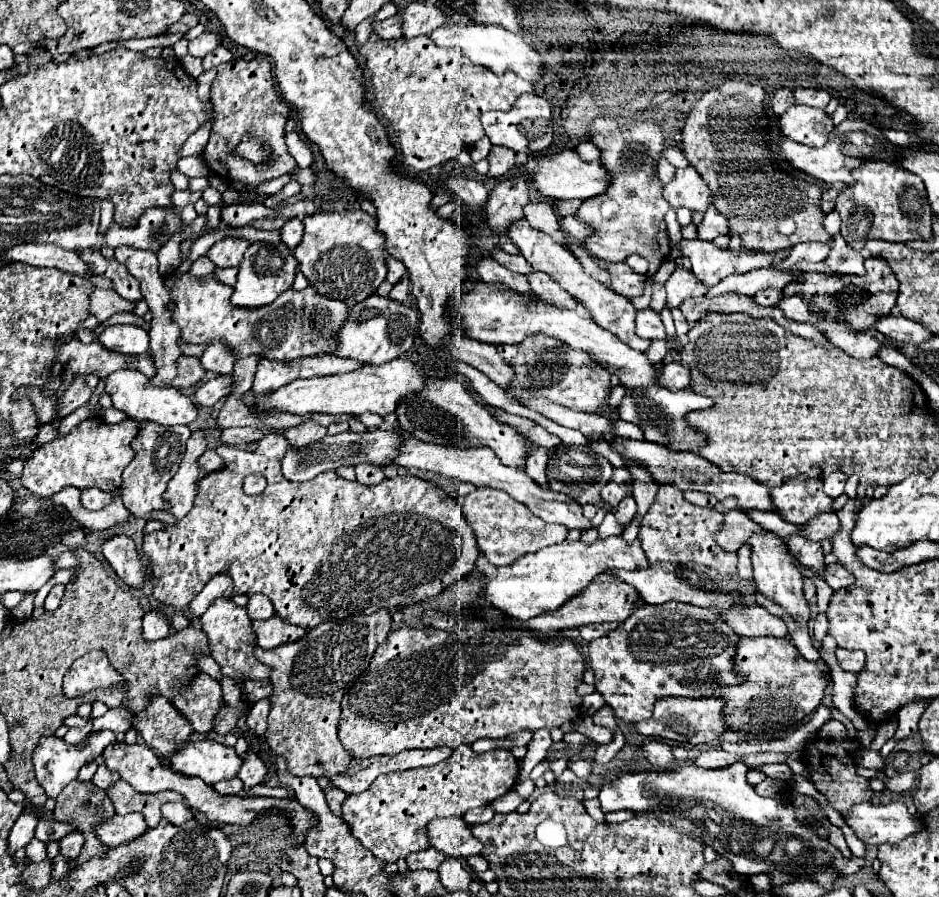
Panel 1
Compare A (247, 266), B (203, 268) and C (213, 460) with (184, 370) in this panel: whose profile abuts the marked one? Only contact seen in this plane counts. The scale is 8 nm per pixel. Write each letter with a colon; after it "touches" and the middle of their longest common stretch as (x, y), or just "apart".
A: apart
B: apart
C: apart

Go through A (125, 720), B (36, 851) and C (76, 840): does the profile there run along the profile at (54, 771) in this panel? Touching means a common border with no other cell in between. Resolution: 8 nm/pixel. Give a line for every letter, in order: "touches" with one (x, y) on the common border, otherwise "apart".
A: touches (105, 730)
B: apart
C: apart

